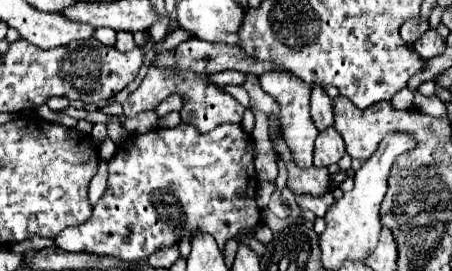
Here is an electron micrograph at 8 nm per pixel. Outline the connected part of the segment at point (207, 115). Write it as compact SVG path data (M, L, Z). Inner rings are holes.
M150 67L140 87L128 95L128 99L124 101L124 115L132 117L132 115L138 115L140 111L154 109L160 101L164 101L168 95L174 95L174 93L182 97L183 108L180 111L182 122L193 125L200 133L212 131L222 123L242 123L244 107L234 97L224 93L222 87L214 85L208 73L192 73L192 71L180 71L180 69L168 71L160 67Z

